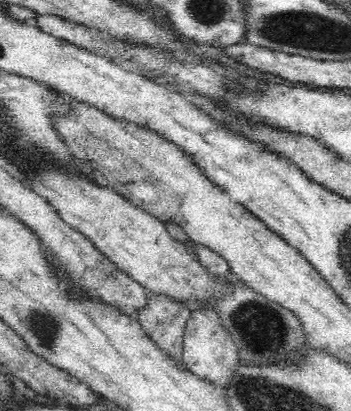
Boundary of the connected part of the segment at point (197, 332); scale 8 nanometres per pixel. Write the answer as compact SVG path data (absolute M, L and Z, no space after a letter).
M220 299L202 300L200 306L192 310L183 336L182 361L194 374L207 378L216 386L224 389L230 380L230 374L234 374L234 366L238 364L240 358L239 345L232 340L232 335L217 312L217 304Z

